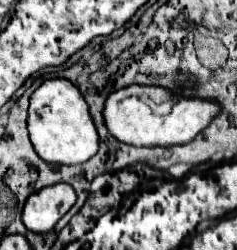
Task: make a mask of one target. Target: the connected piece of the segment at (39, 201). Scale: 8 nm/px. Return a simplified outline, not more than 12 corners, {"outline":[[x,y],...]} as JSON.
{"outline":[[58,182],[28,196],[22,220],[50,232],[74,206],[76,192]]}

